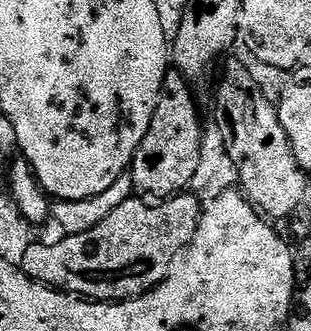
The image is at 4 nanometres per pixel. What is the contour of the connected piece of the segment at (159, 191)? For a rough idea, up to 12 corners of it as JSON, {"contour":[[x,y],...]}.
{"contour":[[166,73],[133,157],[149,199],[188,190],[201,164],[190,78]]}

